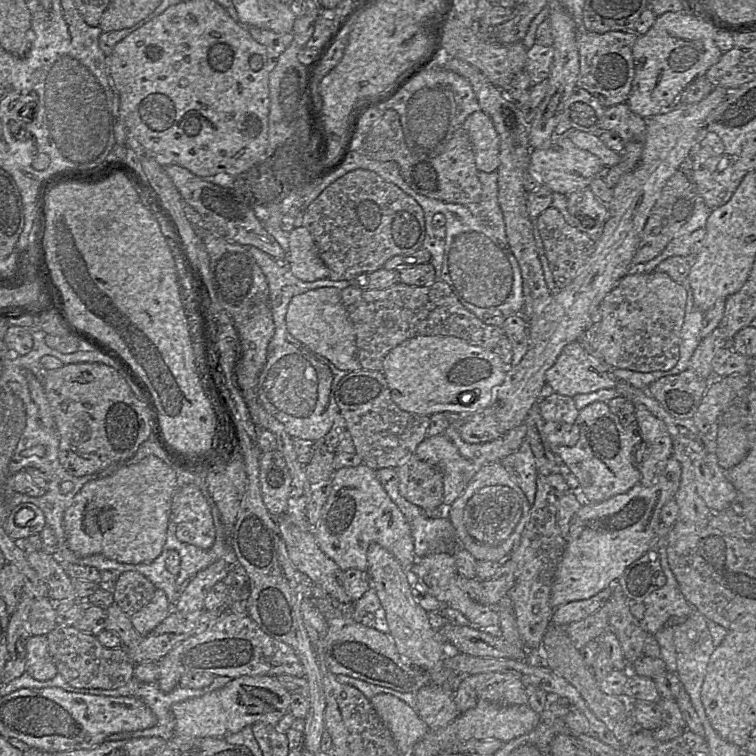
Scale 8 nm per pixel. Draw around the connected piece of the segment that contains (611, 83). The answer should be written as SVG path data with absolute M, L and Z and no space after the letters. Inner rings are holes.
M577 24L579 74L576 87L587 90L605 108L626 102L635 74L632 47L638 36L641 35L622 31L599 34L586 31Z

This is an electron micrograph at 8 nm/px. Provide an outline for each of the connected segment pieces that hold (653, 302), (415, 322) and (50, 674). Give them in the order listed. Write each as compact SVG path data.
M630 272L603 298L599 305L600 320L586 330L586 342L592 354L614 369L634 372L665 371L673 368L680 357L680 332L684 323L687 289L667 274Z
M441 280L427 286L397 283L383 290L363 290L349 286L341 290L341 300L355 330L358 360L366 370L382 371L386 355L405 340L416 336L453 336L471 345L492 350L503 335L501 326L485 324L466 309L451 287Z
M47 635L29 638L26 645L26 671L40 681L50 680L58 674L48 652Z

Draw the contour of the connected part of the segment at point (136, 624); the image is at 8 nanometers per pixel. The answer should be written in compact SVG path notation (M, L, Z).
M156 588L152 600L131 616L131 623L135 630L144 637L153 631L171 611L172 605L165 592Z

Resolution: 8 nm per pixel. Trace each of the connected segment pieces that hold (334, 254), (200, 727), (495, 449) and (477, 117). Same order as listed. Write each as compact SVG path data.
M364 169L348 172L325 188L305 211L302 227L311 233L318 255L333 281L352 280L362 273L383 268L394 256L416 252L422 248L426 234L424 211L416 200L375 172Z
M240 676L203 696L172 706L174 737L219 737L237 733L246 726L262 722L275 726L289 712L291 693L276 676Z
M460 422L450 423L444 432L437 436L425 438L415 450L415 455L418 458L434 465L441 471L444 488L443 504L449 507L465 491L471 479L482 467L501 462L505 457L516 452L524 439L527 439L525 423L503 434L496 440L480 444L464 442L460 437L459 427Z
M478 110L465 119L462 128L469 136L477 169L480 172L496 171L500 163L500 140L492 119Z

